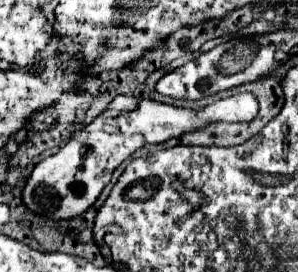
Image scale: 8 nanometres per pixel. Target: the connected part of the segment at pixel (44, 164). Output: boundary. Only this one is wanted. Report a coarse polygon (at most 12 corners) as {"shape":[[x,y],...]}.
{"shape":[[248,92],[186,110],[116,96],[34,166],[22,202],[84,214],[142,146],[210,122],[252,122]]}

